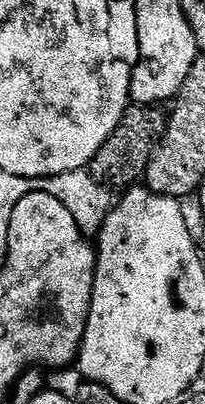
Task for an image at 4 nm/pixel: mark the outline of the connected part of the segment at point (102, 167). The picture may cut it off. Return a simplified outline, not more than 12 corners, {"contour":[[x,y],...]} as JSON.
{"contour":[[128,105],[89,167],[102,186],[134,187],[168,111]]}

